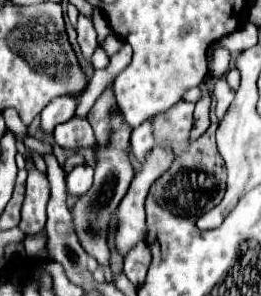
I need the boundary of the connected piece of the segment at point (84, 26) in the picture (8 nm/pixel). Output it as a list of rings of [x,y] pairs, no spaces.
[[[78,16],[78,26],[76,26],[76,30],[78,30],[78,44],[80,44],[80,48],[82,48],[84,60],[86,60],[86,62],[92,62],[90,58],[92,58],[94,50],[98,48],[98,34],[96,34],[96,30],[94,30],[94,26],[92,26],[92,20],[88,20],[88,18],[84,18],[84,16]]]

